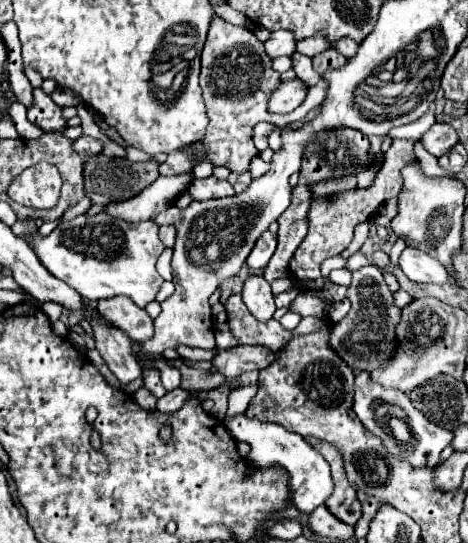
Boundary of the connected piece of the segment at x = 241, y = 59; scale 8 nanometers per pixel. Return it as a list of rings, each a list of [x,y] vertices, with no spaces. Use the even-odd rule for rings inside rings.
[[[213,16],[209,36],[201,54],[201,76],[199,86],[203,90],[203,100],[209,114],[209,126],[205,138],[193,144],[187,144],[185,150],[191,150],[195,164],[211,162],[215,166],[227,166],[231,172],[249,170],[249,162],[257,156],[253,146],[253,128],[259,122],[275,122],[279,126],[287,124],[287,116],[269,112],[267,102],[269,94],[281,84],[279,74],[271,66],[271,58],[265,52],[265,46],[249,28],[233,26],[219,16]],[[197,148],[205,148],[205,154],[199,154]]]

